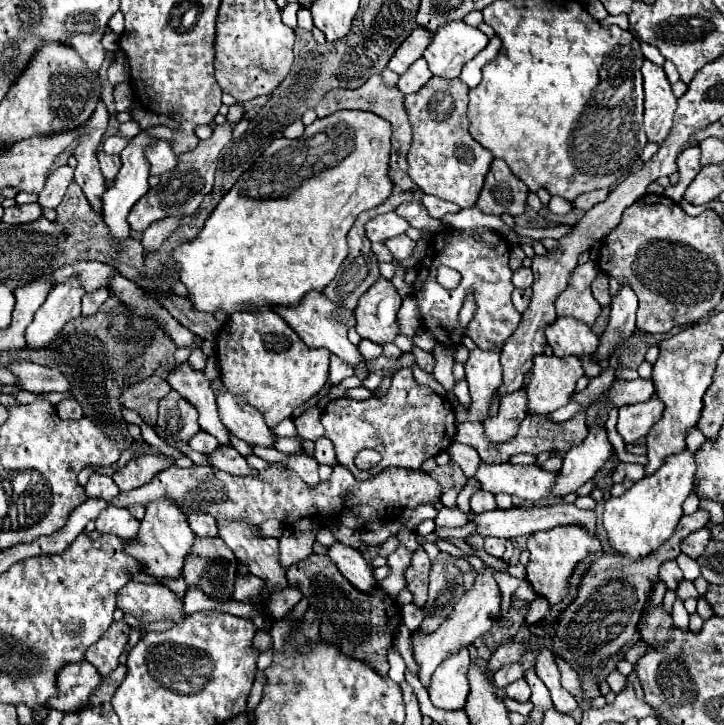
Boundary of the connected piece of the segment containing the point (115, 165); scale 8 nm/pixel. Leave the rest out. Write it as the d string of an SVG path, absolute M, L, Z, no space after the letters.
M98 151L98 161L100 161L100 169L102 169L102 175L112 181L116 177L116 173L120 171L120 157L118 155L106 155L104 151Z

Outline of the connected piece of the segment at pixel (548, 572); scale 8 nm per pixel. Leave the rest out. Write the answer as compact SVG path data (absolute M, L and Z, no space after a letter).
M564 525L554 527L544 533L532 533L528 537L528 551L530 551L530 563L526 565L528 581L536 589L538 595L546 597L550 605L556 605L566 595L568 577L574 571L574 567L588 557L590 553L598 553L602 549L600 539L596 535L590 535L586 529L580 529L578 525Z

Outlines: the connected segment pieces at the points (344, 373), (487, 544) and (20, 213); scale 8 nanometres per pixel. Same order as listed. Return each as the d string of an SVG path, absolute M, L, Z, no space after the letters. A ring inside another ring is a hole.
M330 355L330 377L328 377L328 381L330 381L330 385L338 385L342 379L346 379L346 377L352 377L354 375L354 369L350 367L350 365L346 365L340 357L336 357L336 355Z
M488 537L484 539L484 551L492 557L502 557L504 555L504 539L498 539L498 537Z
M38 203L30 205L16 205L10 209L4 209L4 223L32 223L42 217L42 207Z

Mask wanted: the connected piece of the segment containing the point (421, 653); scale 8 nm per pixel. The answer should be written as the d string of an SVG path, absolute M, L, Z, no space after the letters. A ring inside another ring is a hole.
M484 563L482 573L478 573L474 585L462 595L462 599L454 605L452 613L446 617L446 621L440 625L438 631L434 633L420 633L414 631L412 633L412 641L414 641L414 659L420 665L420 681L424 687L430 685L430 677L436 671L436 667L446 659L446 655L454 653L456 649L460 649L462 645L470 645L474 639L482 637L492 623L498 619L498 611L500 611L500 587L496 583L496 573L504 573L504 569L496 569L488 563Z

